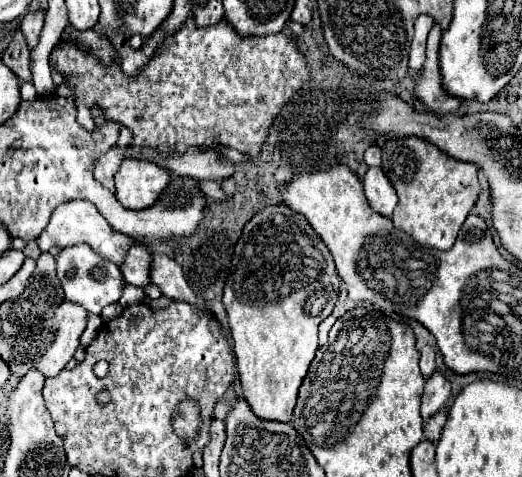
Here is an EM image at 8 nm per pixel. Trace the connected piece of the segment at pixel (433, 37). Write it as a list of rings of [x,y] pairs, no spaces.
[[[434,22],[430,34],[428,34],[428,42],[426,42],[426,62],[424,68],[420,70],[418,82],[416,82],[416,98],[436,116],[446,116],[452,114],[460,108],[460,100],[448,96],[446,92],[442,92],[442,84],[440,84],[440,66],[438,66],[438,46],[440,46],[440,36],[442,36],[442,28],[438,22]]]

